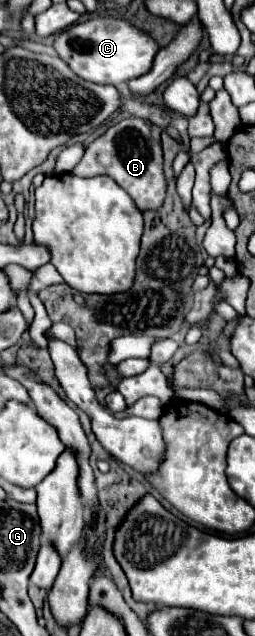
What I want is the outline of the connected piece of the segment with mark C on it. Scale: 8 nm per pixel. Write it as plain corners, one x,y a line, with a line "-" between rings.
89,17
87,21
81,21
73,25
71,29
63,31
55,39
55,49
59,57
71,65
71,69
85,81
101,83
101,85
121,85
125,81
137,79
153,67
153,59
159,51
159,43
137,25
109,17

